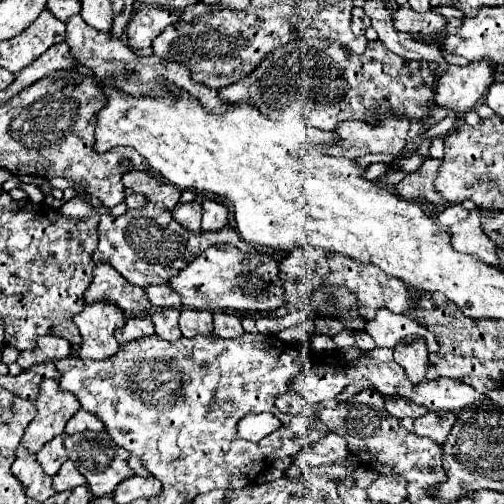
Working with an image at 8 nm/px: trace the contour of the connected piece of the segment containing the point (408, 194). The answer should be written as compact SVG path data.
M435 159L423 161L419 171L405 175L405 179L395 185L395 193L409 201L441 201L441 195L437 195L433 187L439 167L441 167L441 161L435 161Z

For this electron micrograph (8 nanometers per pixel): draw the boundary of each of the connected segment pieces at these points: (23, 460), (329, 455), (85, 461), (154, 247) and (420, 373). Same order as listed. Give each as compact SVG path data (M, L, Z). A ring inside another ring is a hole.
M23 445L17 447L17 459L15 459L11 471L27 487L27 495L33 497L35 501L43 503L45 499L49 499L55 493L51 487L51 477L45 475L37 457L31 455Z
M327 433L321 441L295 453L291 467L287 469L285 475L293 477L293 475L299 475L303 467L319 467L325 463L335 463L337 459L345 459L347 453L349 453L347 441L335 433Z
M85 431L85 433L77 433L77 435L71 435L65 439L65 449L69 453L69 459L75 463L77 471L87 479L87 487L91 489L91 493L95 497L105 497L105 495L111 495L115 491L115 487L133 475L129 463L127 463L127 457L129 453L125 449L121 449L111 437L107 431Z
M129 171L123 175L123 185L137 191L147 193L149 205L139 211L125 211L119 217L101 215L99 219L99 245L93 253L95 263L109 263L115 271L119 271L129 283L137 287L149 285L167 285L171 277L175 277L183 267L187 267L203 249L215 243L235 243L243 245L239 235L227 227L217 233L207 233L207 239L197 239L193 233L185 231L171 215L169 203L169 183L159 183L145 171ZM163 275L163 277L161 277Z
M413 335L409 345L395 345L395 361L405 369L407 377L413 383L419 383L425 379L427 373L427 345L425 337Z

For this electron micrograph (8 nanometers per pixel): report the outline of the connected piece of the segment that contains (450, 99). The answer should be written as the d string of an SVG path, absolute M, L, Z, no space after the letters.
M487 61L469 63L465 67L451 65L449 71L437 81L435 95L431 99L433 105L427 109L427 115L419 119L419 123L429 123L437 109L445 109L447 113L455 115L471 111L491 83L493 69Z

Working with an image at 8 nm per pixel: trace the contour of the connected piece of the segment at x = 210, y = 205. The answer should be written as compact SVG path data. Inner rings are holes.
M203 201L203 231L217 231L229 223L227 207L219 201Z

